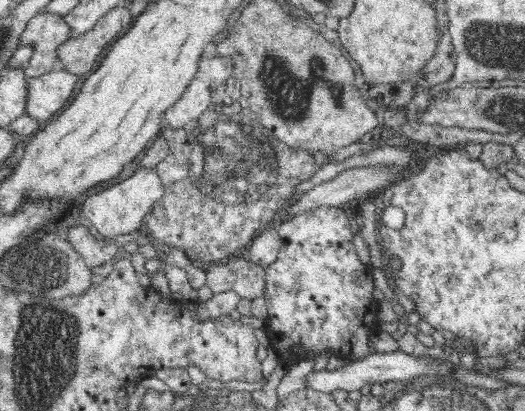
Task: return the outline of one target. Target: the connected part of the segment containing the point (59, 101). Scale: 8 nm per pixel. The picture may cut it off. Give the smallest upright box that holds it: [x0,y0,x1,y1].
[25,66,78,122]

